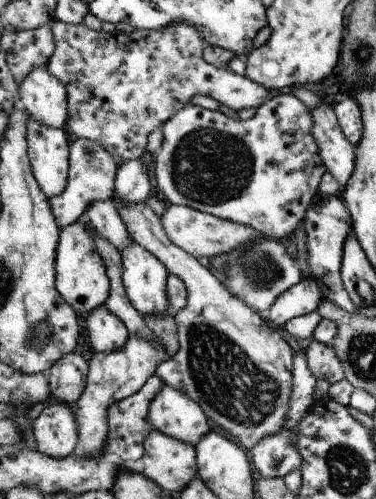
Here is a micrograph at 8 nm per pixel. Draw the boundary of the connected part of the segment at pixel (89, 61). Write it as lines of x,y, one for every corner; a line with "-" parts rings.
176,22
159,30
141,30
131,33
109,33
89,29
84,24
54,23
55,53
47,63
48,71
57,77
67,90
66,129
71,138
86,138
103,146
116,159
138,160
146,153
148,135
164,125
172,116
190,104
194,95
206,95
222,105
238,111
258,109
271,99
270,90
232,70
218,69
203,57
206,41
200,30
186,22

